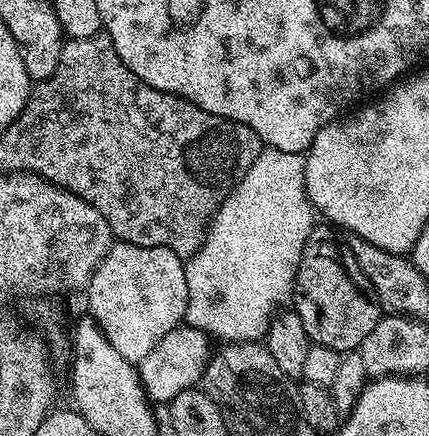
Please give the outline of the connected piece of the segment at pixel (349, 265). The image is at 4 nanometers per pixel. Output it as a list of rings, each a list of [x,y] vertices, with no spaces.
[[[319,226],[312,227],[309,238],[305,242],[305,250],[301,254],[301,262],[299,269],[295,275],[295,291],[293,293],[293,311],[299,315],[302,324],[305,326],[305,334],[309,334],[312,344],[320,344],[321,346],[329,346],[329,350],[337,350],[340,354],[344,352],[354,352],[358,350],[365,342],[365,338],[369,338],[369,330],[373,330],[373,326],[377,326],[381,309],[379,307],[379,300],[375,297],[373,286],[369,282],[369,278],[365,278],[365,274],[361,274],[361,266],[357,266],[357,258],[353,258],[353,254],[348,250],[346,243],[342,239],[338,240],[336,229],[331,226],[323,226],[327,228],[319,228]]]

